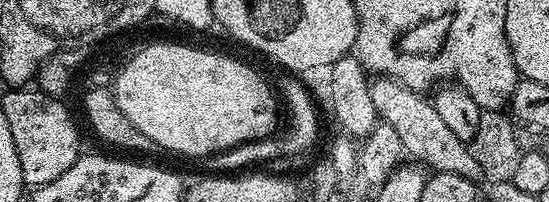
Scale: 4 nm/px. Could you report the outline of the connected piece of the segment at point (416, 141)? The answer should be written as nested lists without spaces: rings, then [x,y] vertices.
[[[377,77],[371,81],[370,97],[379,119],[396,134],[401,149],[406,150],[411,159],[435,173],[458,174],[473,182],[483,179],[480,164],[472,157],[469,145],[456,138],[456,134],[445,125],[444,118],[440,117],[434,104],[425,95],[395,80]]]

